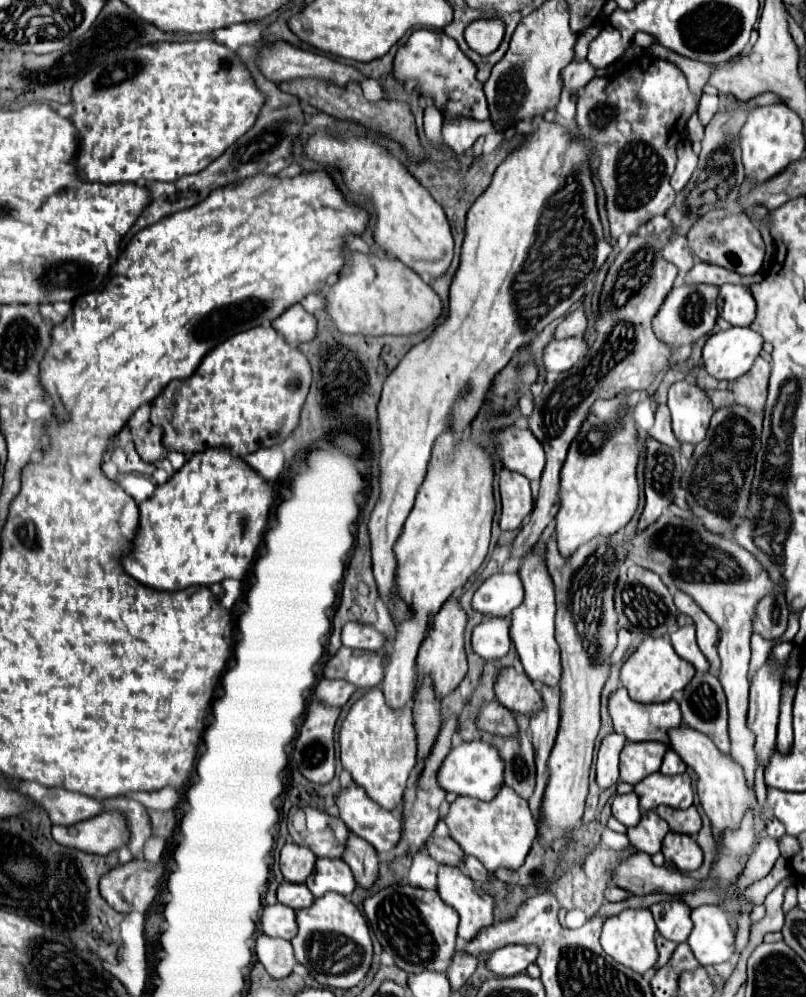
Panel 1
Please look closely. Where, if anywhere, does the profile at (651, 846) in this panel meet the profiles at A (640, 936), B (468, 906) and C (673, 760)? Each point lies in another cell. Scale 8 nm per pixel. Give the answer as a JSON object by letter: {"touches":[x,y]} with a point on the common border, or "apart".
{"A":"apart","B":"apart","C":"apart"}

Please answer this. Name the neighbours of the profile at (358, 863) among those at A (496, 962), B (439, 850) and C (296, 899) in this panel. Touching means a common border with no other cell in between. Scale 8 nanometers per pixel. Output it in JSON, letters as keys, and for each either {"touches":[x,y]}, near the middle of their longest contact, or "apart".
{"A":"apart","B":"apart","C":"apart"}

